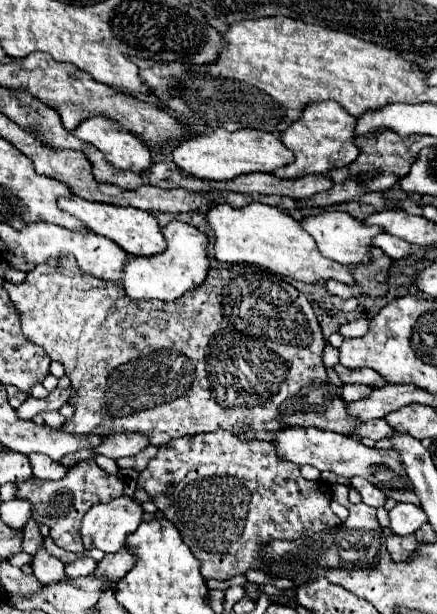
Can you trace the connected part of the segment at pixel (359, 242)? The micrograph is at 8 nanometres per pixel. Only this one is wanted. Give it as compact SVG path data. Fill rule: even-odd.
M321 212L317 216L307 216L301 220L301 226L309 234L313 234L317 248L325 258L335 260L335 262L345 264L345 266L367 262L371 238L381 232L381 226L365 226L359 220L351 218L347 212Z

